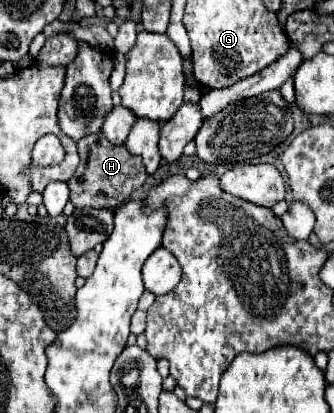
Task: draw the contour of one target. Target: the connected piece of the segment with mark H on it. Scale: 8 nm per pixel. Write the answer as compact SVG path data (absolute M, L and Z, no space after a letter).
M103 133L83 137L81 141L77 141L77 149L79 149L81 161L73 177L67 181L71 191L69 199L77 209L85 209L85 207L115 209L117 205L123 205L131 197L131 193L137 187L141 187L147 179L141 157L133 157L125 149L125 145L109 143Z

